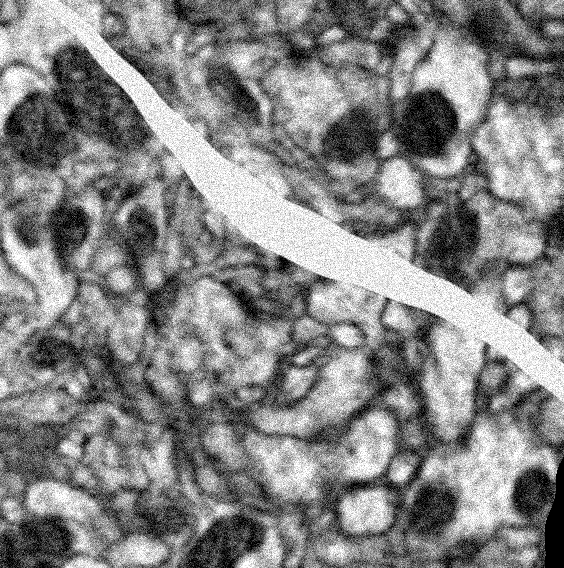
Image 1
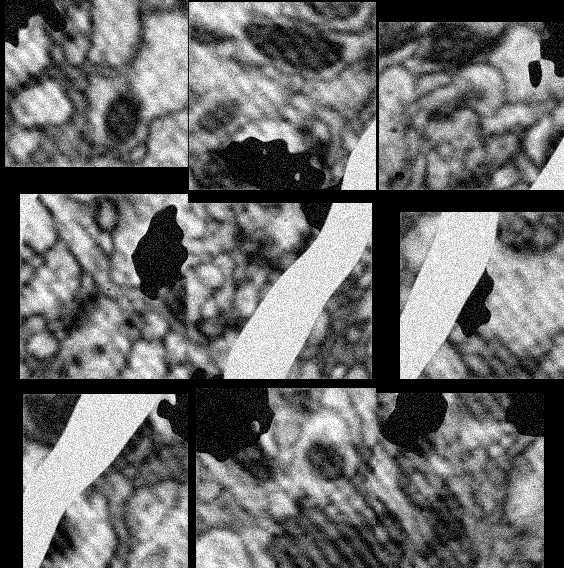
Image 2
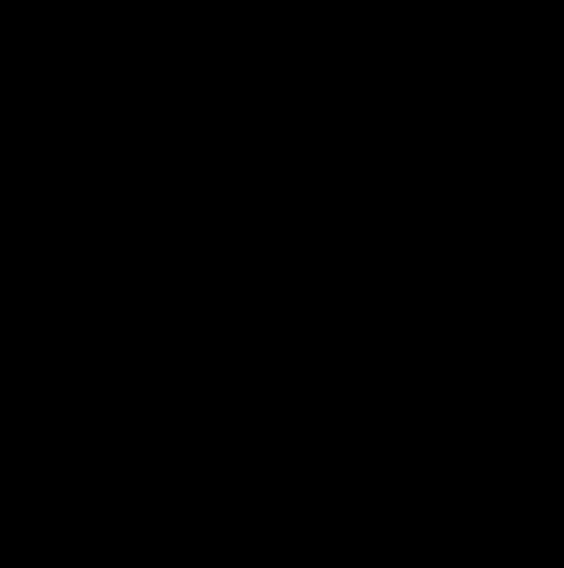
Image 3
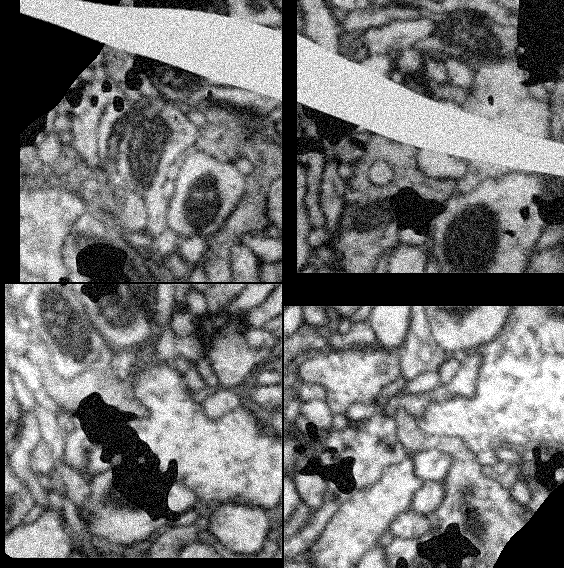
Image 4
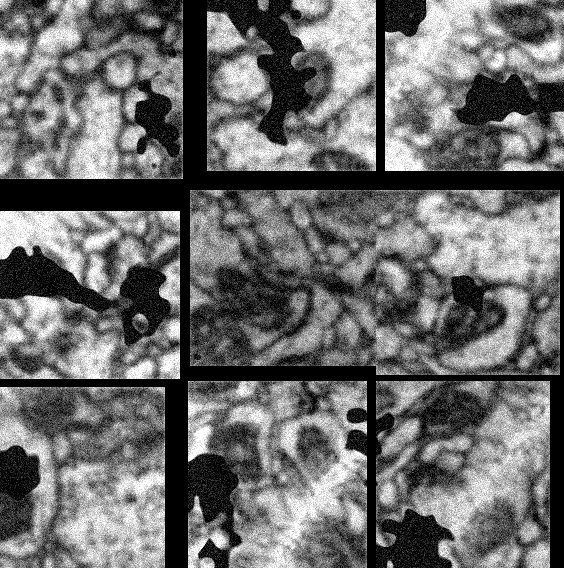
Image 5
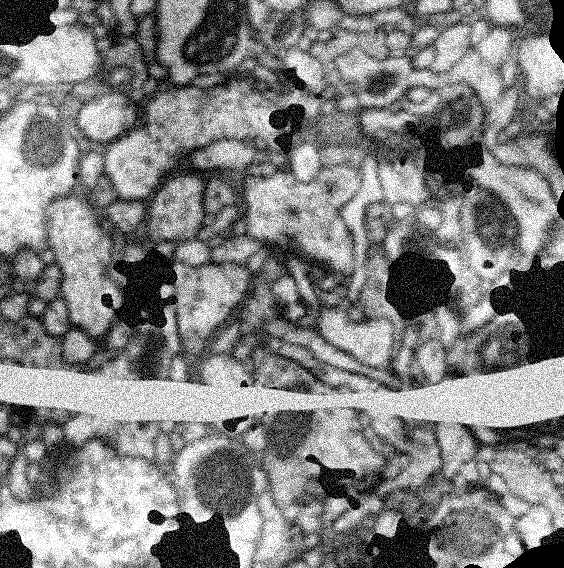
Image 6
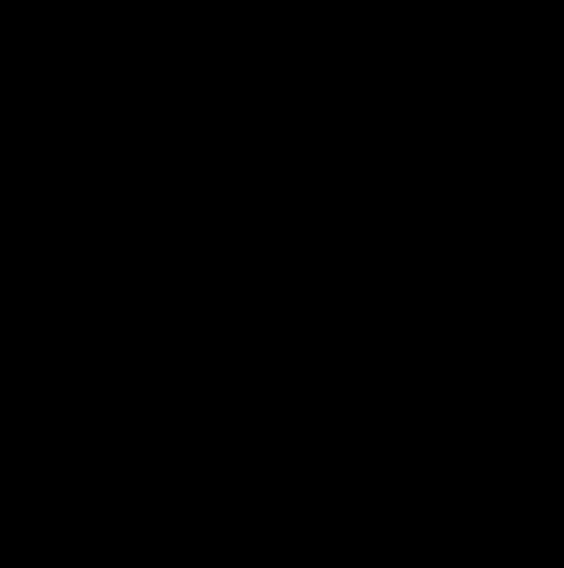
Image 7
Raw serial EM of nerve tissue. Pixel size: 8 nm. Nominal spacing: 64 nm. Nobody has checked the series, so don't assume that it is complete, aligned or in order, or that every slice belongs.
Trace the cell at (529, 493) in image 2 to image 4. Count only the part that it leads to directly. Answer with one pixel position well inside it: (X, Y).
(402, 37)

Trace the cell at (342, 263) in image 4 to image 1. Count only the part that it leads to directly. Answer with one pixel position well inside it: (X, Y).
(333, 112)

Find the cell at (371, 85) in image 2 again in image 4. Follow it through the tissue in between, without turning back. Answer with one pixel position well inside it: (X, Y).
(100, 384)

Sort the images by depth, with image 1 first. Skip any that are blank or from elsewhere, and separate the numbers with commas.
1, 6, 5, 4, 2

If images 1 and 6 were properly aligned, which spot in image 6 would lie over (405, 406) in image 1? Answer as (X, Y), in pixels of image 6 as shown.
(115, 218)

